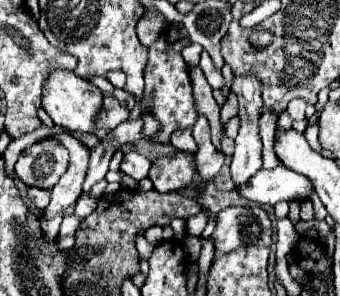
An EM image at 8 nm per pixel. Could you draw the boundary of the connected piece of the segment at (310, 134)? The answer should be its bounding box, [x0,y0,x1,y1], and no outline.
[304,123,322,153]

